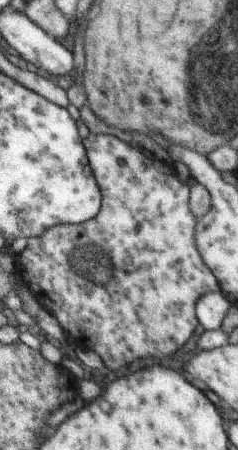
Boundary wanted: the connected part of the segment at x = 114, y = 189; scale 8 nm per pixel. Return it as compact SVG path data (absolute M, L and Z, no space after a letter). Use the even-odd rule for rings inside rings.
M89 134L85 140L85 148L89 154L90 168L93 170L94 177L97 178L98 185L101 186L104 194L101 212L94 219L87 220L86 223L71 226L59 225L43 232L42 236L31 237L25 250L16 256L18 274L23 278L24 284L32 292L36 302L57 319L59 326L65 328L64 332L68 334L69 338L79 347L88 348L97 353L109 370L121 370L121 366L127 368L135 360L147 360L147 358L155 358L155 356L157 356L157 360L163 362L165 358L172 357L183 347L195 332L198 326L196 316L196 302L198 299L209 293L222 292L215 276L207 268L197 249L195 232L197 232L198 219L193 216L191 204L189 204L191 196L190 183L183 183L178 180L173 163L167 164L163 160L154 160L145 151L137 150L115 136ZM153 244L159 246L159 252L153 252L153 248L155 248Z

